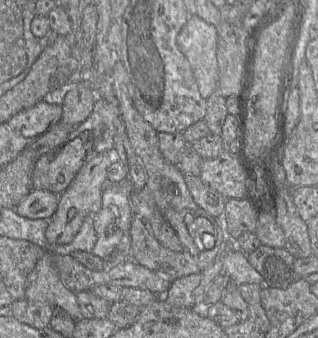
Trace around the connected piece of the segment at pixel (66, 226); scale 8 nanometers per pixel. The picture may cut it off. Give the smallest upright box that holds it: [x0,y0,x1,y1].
[45,148,120,244]

